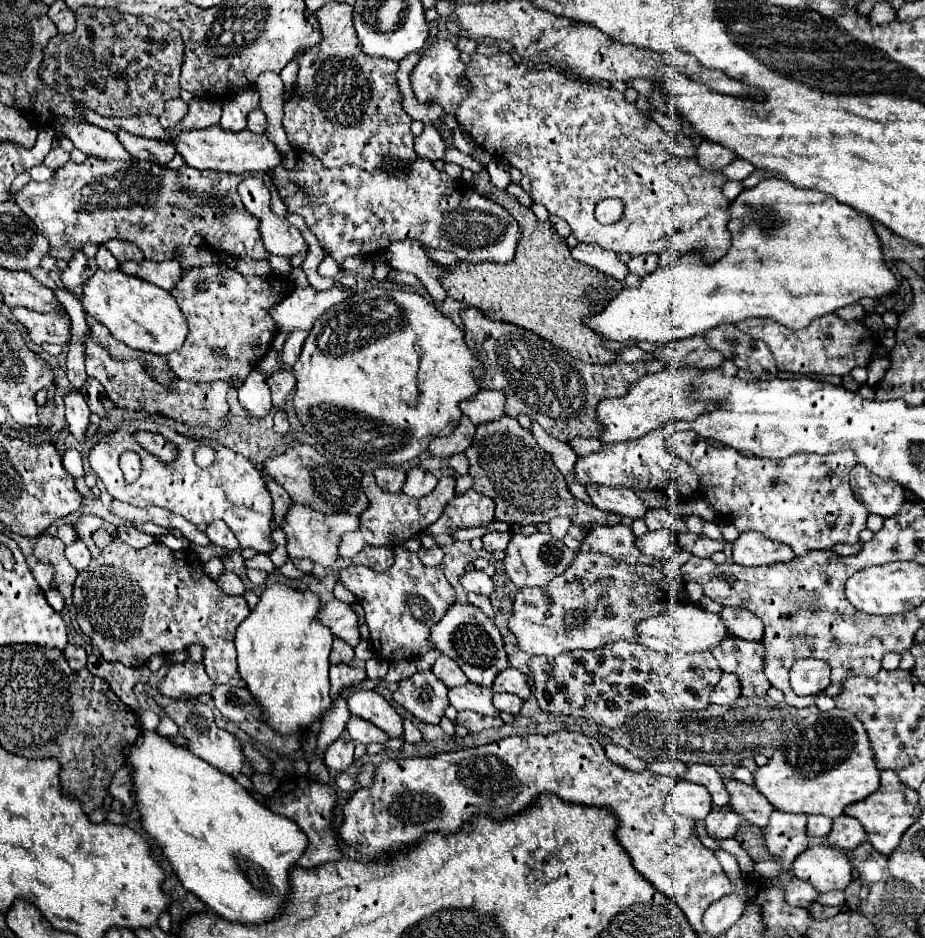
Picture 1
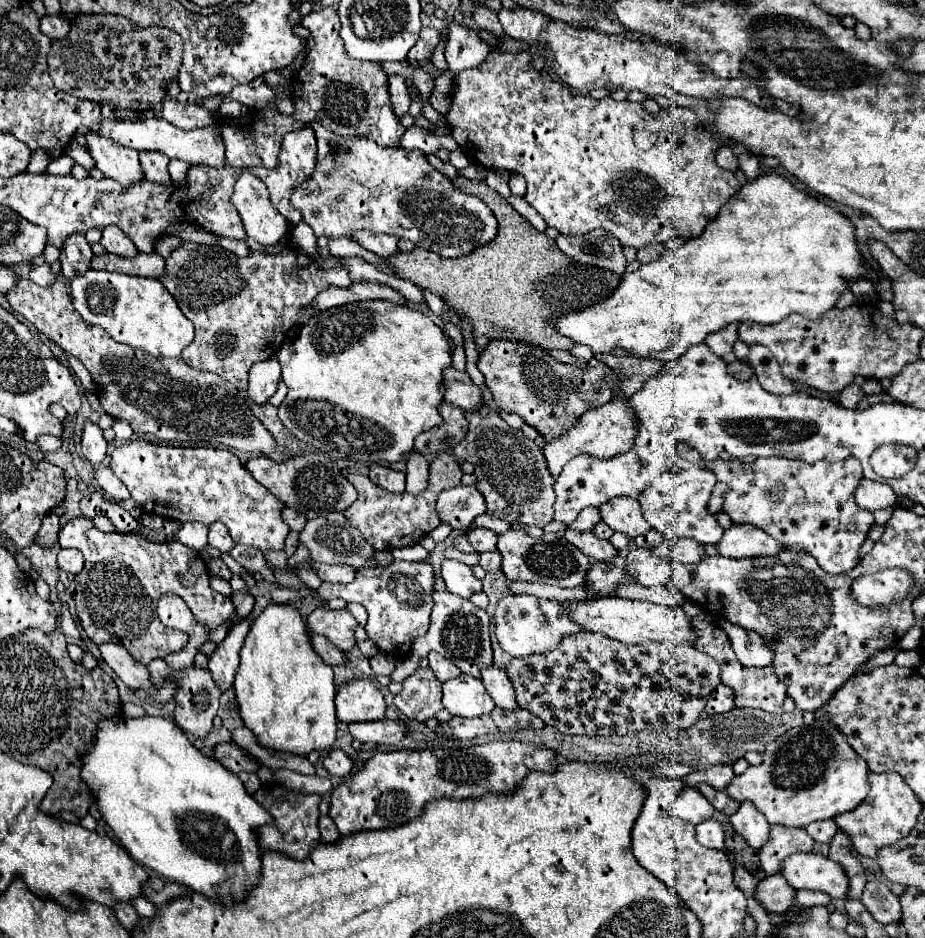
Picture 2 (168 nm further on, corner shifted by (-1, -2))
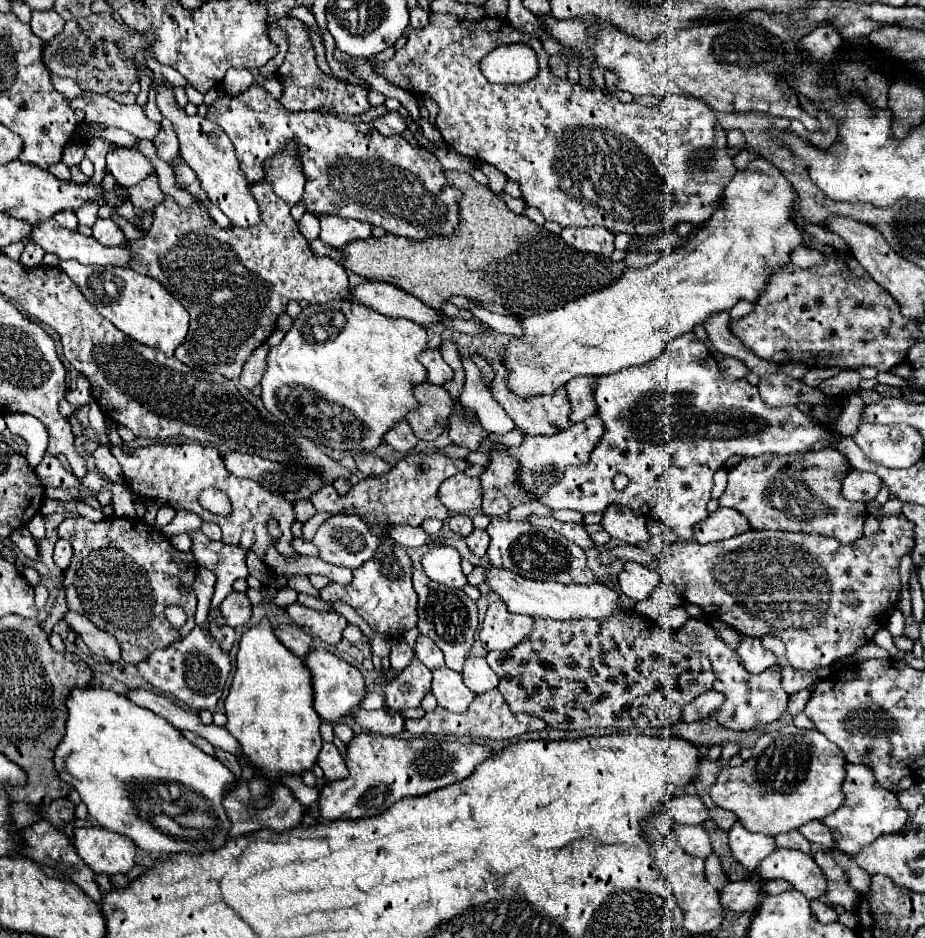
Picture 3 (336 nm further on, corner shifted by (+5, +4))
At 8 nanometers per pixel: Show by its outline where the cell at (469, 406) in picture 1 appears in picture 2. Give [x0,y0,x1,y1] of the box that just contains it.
[445,369,483,411]

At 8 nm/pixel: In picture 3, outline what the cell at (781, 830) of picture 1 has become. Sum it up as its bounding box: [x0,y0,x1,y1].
[775,831,811,853]

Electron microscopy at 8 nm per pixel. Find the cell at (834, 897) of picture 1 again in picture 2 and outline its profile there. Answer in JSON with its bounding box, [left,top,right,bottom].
[797,891,833,907]

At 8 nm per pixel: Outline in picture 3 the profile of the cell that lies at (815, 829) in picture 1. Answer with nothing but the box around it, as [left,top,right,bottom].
[797,821,833,849]

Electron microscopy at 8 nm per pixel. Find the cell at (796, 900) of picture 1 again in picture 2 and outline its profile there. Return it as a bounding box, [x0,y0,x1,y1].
[757,875,797,913]

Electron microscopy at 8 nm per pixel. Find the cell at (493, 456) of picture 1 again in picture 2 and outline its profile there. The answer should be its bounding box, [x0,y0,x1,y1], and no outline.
[455,407,555,527]

